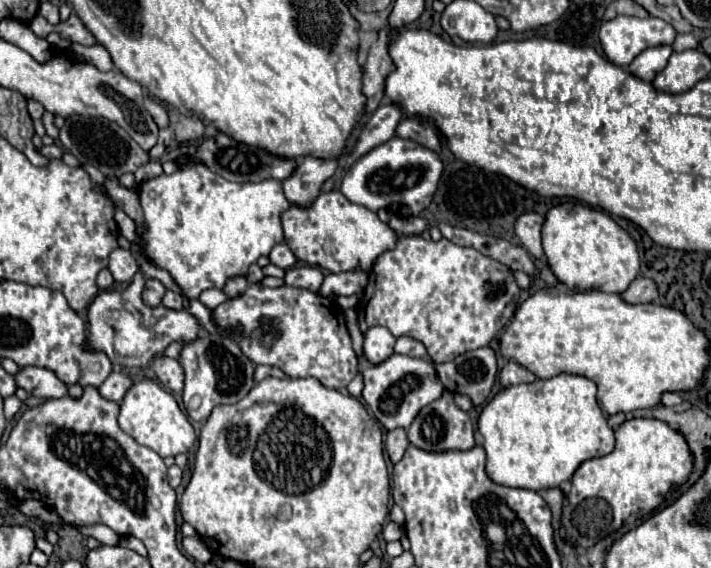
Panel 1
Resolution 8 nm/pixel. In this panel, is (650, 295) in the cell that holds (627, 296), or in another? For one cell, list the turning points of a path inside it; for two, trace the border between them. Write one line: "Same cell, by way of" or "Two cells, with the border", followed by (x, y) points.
Same cell, by way of (639, 298)

